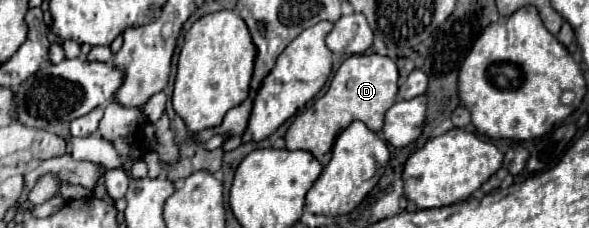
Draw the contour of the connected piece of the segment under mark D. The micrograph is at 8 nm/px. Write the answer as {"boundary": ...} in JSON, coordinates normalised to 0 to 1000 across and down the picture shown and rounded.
{"boundary":[[[613,237],[593,246],[565,333],[565,360],[552,421],[535,439],[531,482],[511,491],[484,588],[484,623],[491,658],[518,658],[528,667],[548,728],[562,702],[562,649],[569,605],[603,526],[623,544],[626,570],[643,579],[650,561],[654,491],[674,439],[674,281],[643,237]]]}

